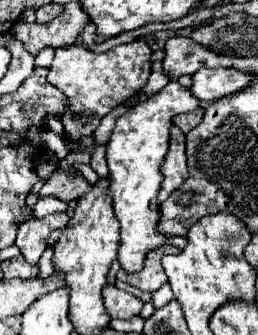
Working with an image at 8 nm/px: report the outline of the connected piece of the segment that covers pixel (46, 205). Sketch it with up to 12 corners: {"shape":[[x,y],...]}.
{"shape":[[51,196],[33,206],[37,218],[67,212],[67,202]]}

